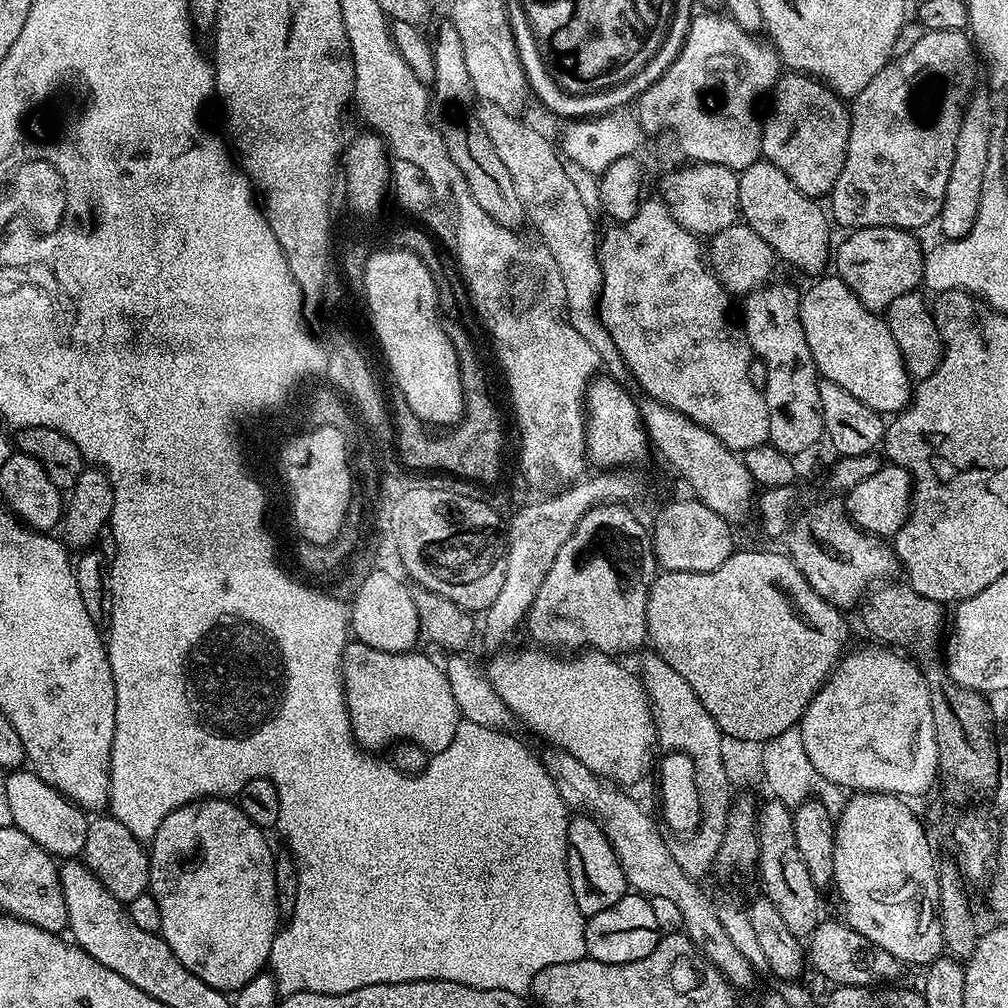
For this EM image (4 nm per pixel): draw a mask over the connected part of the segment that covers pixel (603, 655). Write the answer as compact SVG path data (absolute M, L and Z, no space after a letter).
M531 646L532 648L524 648L521 652L508 652L496 654L491 657L492 665L487 665L486 675L489 682L494 686L494 690L498 694L498 698L502 698L502 702L506 702L509 713L513 717L516 716L529 728L532 732L537 732L542 739L548 740L549 745L555 746L569 752L574 758L578 758L578 762L582 762L582 766L586 766L594 774L603 776L609 782L615 782L620 786L629 786L628 784L636 784L644 776L644 767L648 764L648 755L651 754L652 748L657 743L655 724L652 721L651 706L648 704L648 696L644 692L644 686L641 684L641 679L635 671L627 672L613 657L606 652L593 652L591 650L581 651L573 660L559 660L559 655L553 654L548 650L541 650L539 647Z

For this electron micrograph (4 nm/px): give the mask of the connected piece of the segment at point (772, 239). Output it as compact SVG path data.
M763 158L757 160L755 164L739 173L739 180L739 215L742 217L743 223L749 224L754 230L754 234L758 234L758 238L762 238L762 242L770 245L781 261L789 260L790 263L797 264L798 267L805 268L808 272L816 272L812 274L823 273L827 269L824 268L827 264L829 267L830 253L834 248L834 240L832 244L833 225L830 223L829 213L825 209L823 212L816 205L819 203L813 197L802 194L802 190L798 190L798 186L794 186L794 182L790 182L790 178L786 178L786 174L782 174L782 170L778 170L778 166L774 166L769 160Z

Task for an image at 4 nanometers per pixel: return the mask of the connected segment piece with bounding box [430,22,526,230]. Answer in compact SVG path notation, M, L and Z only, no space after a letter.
M450 22L431 37L432 54L434 56L434 82L430 85L430 100L438 111L444 115L442 131L446 150L450 158L454 158L454 166L462 174L474 202L494 218L503 228L519 229L526 217L522 198L518 198L518 190L514 190L514 182L502 163L502 158L494 154L494 146L490 138L486 138L486 130L482 130L482 122L478 122L474 111L474 93L470 82L470 70L466 70L466 58L462 54L462 38L458 38L458 30Z

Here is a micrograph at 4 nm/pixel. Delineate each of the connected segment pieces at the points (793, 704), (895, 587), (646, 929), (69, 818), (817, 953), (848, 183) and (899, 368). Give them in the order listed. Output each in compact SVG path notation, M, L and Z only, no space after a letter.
M740 550L733 551L730 558L726 558L726 562L722 562L722 566L718 566L718 570L710 570L709 572L665 572L661 571L657 575L656 580L650 586L650 594L648 595L648 639L647 643L650 645L651 651L662 657L665 662L669 663L686 680L687 685L694 690L694 694L698 696L699 702L706 708L711 718L723 732L723 735L730 738L745 739L746 742L754 742L763 745L765 741L774 738L776 735L782 734L783 731L790 731L795 729L801 718L804 717L806 706L810 706L810 702L814 698L814 694L818 694L818 690L828 681L829 674L832 673L833 668L840 663L842 657L845 655L848 644L848 624L844 621L845 613L841 609L836 608L830 602L826 602L826 598L822 598L814 590L814 586L810 586L810 582L806 582L806 578L798 570L798 566L794 566L794 562L783 551L780 552L740 552Z
M907 582L896 583L881 583L861 599L858 605L860 620L865 630L876 639L873 641L884 646L899 646L901 649L913 648L922 659L932 660L936 656L936 643L940 640L940 627L946 624L945 605L912 591L911 584Z
M626 894L618 898L614 906L606 906L606 910L598 910L598 914L587 917L584 925L585 953L591 959L607 964L625 964L646 958L646 954L658 946L662 935L655 906L657 907L647 896Z
M24 770L13 771L10 778L6 779L6 803L10 806L10 818L14 827L22 830L22 834L34 838L34 842L38 842L38 846L42 846L42 850L46 850L53 858L79 857L86 846L89 817L86 815L85 809L81 808L79 804L72 803L58 790L44 784L39 776L25 772Z
M821 919L812 935L807 937L806 956L811 967L813 964L817 974L825 976L832 986L872 986L883 981L880 980L883 976L891 974L893 961L887 955L878 954L876 947L847 923L837 920Z
M924 31L922 38L918 38L918 43L907 54L902 54L889 60L886 67L878 70L878 74L874 74L874 78L870 78L870 86L866 86L866 90L859 92L851 101L850 115L852 125L850 126L846 162L842 166L842 174L838 174L838 182L834 182L830 193L830 201L832 200L830 216L837 225L840 223L844 230L855 230L858 228L917 230L916 228L924 228L931 220L933 223L939 217L942 210L942 198L946 198L946 181L950 178L950 166L954 166L954 146L958 143L958 126L962 126L964 107L966 107L970 97L973 95L974 89L972 87L976 84L976 64L978 68L978 53L967 31Z
M824 274L813 280L816 281L808 289L803 289L800 298L800 321L806 334L806 346L810 346L810 354L816 363L817 373L825 380L838 382L838 386L854 394L858 402L866 402L870 410L881 414L903 412L912 399L914 384L898 350L898 342L894 342L894 334L890 334L887 319L862 306L862 302L858 302L858 298L839 276Z

